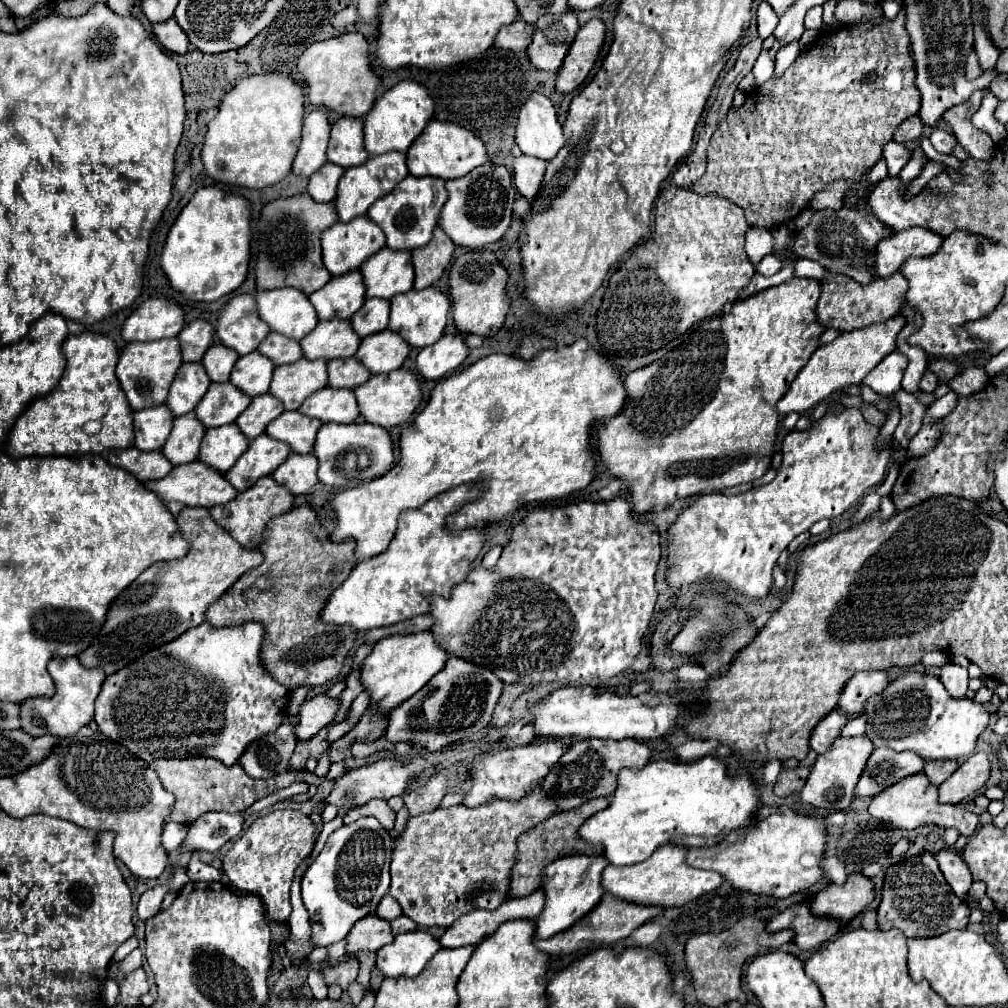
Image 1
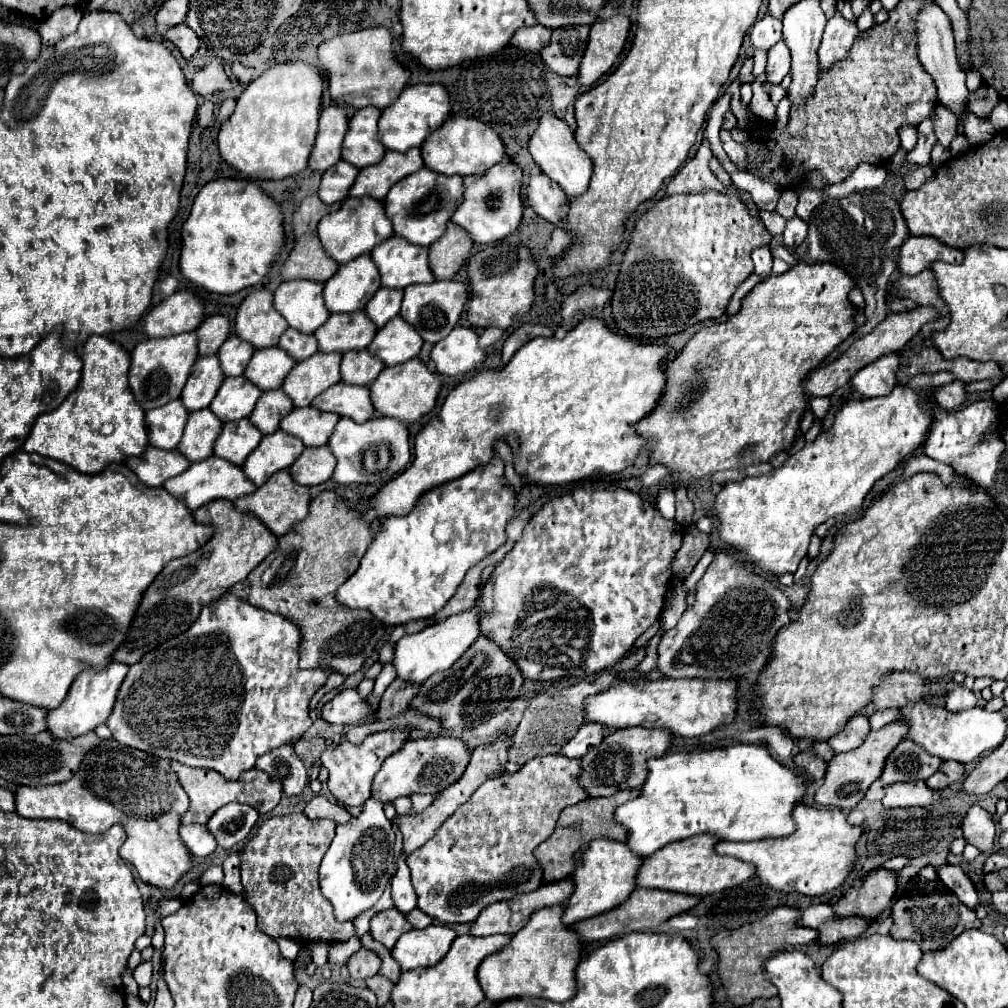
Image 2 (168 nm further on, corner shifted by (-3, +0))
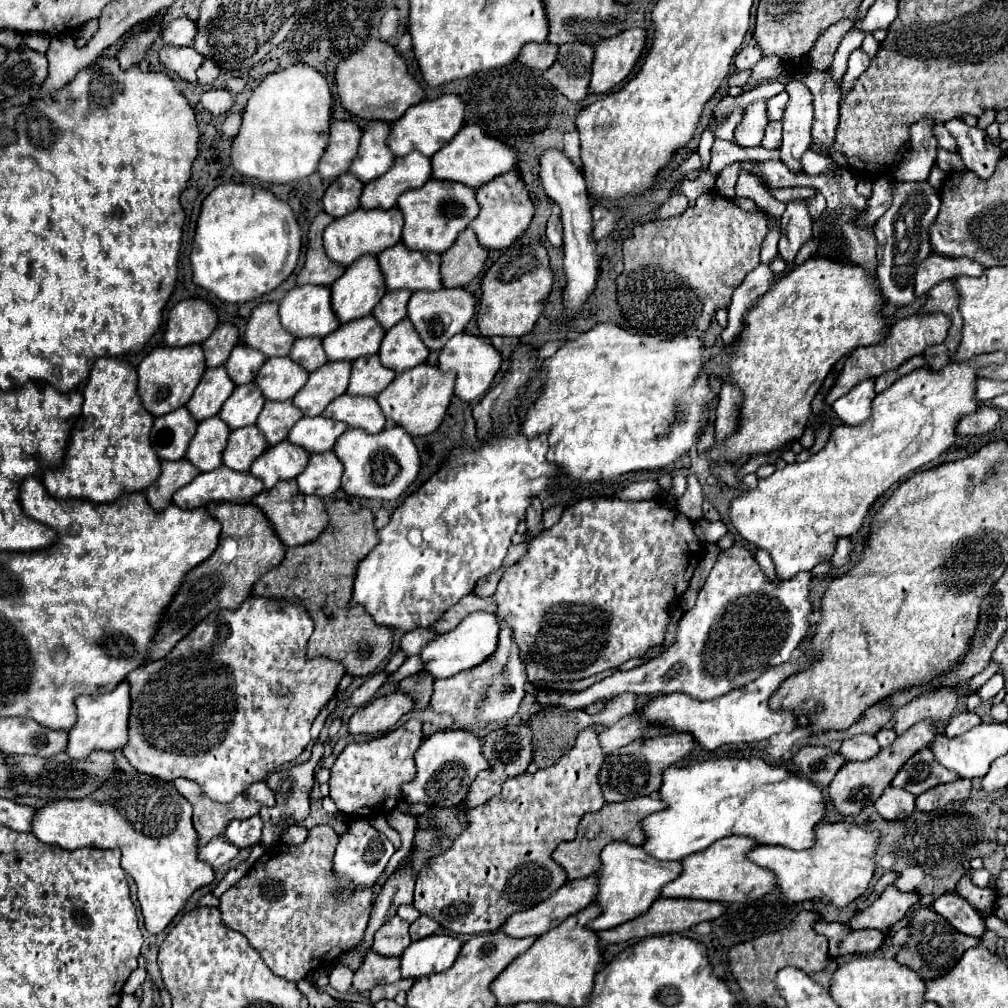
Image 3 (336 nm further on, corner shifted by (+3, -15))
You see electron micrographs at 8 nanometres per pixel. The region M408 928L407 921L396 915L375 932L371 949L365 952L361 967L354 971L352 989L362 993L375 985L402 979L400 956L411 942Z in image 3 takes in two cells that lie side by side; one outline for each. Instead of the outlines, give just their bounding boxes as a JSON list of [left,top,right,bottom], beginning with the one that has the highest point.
[[371,915,411,957],[352,949,401,992]]

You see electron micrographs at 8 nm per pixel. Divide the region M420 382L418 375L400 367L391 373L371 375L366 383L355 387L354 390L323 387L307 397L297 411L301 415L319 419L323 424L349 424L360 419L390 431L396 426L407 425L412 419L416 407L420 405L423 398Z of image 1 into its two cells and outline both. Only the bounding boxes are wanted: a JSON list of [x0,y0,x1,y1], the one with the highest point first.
[[353,367,423,431],[297,387,359,424]]

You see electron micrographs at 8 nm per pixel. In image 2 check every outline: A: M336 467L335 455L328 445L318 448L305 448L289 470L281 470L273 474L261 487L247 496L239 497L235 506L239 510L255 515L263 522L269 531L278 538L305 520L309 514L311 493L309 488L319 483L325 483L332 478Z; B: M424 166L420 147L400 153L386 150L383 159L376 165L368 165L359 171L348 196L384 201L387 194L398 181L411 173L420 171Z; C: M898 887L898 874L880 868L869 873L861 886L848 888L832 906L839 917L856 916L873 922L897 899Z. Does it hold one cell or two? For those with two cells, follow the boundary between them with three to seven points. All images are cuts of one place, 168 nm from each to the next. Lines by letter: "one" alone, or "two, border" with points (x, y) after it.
A: two, border (289, 470), (290, 476), (295, 481), (309, 487)
B: one
C: one

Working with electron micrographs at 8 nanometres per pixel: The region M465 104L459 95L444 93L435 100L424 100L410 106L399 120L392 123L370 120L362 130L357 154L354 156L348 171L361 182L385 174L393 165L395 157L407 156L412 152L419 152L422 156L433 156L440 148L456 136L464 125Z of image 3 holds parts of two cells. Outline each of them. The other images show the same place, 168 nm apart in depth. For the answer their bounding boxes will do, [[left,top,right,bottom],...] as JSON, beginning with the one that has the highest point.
[[386,93,465,157],[348,120,395,182]]

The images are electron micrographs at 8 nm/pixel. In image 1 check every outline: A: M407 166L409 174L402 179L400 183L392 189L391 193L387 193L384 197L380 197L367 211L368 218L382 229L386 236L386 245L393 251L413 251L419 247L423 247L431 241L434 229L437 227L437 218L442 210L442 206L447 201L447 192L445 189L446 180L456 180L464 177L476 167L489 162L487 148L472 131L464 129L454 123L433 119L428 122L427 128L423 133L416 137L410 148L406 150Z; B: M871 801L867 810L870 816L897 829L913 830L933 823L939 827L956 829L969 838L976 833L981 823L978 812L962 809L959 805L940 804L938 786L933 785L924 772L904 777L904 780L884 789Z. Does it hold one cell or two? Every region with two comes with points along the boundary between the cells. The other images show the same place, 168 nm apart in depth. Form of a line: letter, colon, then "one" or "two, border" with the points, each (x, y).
A: two, border (408, 174), (414, 176), (436, 176), (444, 182)
B: one

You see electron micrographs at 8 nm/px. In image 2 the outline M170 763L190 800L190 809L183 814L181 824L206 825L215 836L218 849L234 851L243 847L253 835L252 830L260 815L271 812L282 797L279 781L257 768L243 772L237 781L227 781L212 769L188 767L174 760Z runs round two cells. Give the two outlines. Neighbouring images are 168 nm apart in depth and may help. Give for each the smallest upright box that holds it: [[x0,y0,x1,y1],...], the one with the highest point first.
[[170,760,282,825],[206,802,260,849]]

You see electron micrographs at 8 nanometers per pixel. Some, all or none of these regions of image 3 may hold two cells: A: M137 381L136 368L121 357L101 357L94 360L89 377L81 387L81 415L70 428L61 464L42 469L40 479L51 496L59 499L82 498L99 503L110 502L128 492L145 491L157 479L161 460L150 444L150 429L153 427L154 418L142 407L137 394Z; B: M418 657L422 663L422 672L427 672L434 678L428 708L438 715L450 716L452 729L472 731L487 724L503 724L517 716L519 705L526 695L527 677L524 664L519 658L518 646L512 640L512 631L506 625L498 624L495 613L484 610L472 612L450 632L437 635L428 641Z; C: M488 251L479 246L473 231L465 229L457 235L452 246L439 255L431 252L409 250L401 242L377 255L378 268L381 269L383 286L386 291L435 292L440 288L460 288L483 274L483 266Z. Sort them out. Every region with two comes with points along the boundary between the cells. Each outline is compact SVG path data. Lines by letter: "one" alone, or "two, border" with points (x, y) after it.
A: one
B: two, border (500, 625), (496, 647), (481, 663), (461, 670), (448, 678), (434, 679)
C: two, border (440, 255), (439, 272), (442, 286)

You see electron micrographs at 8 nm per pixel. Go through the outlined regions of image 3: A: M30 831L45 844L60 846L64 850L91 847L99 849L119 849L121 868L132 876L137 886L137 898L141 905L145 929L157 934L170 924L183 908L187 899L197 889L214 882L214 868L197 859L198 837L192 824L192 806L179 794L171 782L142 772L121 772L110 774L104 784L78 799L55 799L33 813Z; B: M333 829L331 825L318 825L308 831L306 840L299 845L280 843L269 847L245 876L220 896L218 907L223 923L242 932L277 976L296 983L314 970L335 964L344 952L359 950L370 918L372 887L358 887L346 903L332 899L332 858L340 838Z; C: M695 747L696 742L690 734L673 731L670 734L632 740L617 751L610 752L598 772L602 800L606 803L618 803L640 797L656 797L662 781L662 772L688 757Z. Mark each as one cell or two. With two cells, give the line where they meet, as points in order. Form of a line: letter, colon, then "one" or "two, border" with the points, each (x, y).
A: one
B: one
C: one

